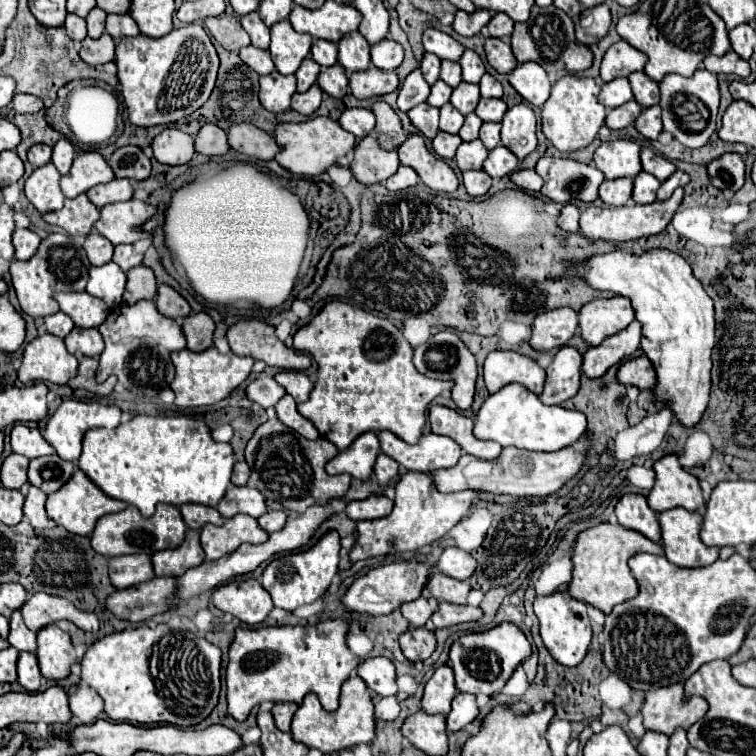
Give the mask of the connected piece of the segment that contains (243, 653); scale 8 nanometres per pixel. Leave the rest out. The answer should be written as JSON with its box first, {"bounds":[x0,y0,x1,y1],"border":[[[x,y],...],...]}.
{"bounds":[225,620,359,720],"border":[[[327,620],[315,626],[263,626],[263,628],[237,628],[229,644],[229,662],[225,670],[227,682],[227,702],[229,714],[235,720],[245,720],[253,706],[271,700],[271,702],[297,702],[301,704],[307,692],[315,692],[321,698],[325,710],[335,710],[339,706],[339,690],[345,678],[351,676],[353,668],[359,664],[359,658],[349,652],[345,644],[347,622]]]}

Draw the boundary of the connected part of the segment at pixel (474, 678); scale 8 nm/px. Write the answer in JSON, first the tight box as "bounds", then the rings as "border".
{"bounds":[447,622,531,696],"border":[[[503,622],[485,632],[463,634],[457,642],[453,642],[447,664],[455,672],[455,684],[459,692],[469,692],[469,694],[481,692],[493,696],[497,690],[505,686],[513,670],[529,656],[531,656],[531,644],[525,638],[525,634],[515,624]]]}

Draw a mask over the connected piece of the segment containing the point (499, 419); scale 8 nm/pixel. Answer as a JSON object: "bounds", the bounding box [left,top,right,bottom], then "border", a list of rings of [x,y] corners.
{"bounds":[473,384,587,450],"border":[[[507,384],[499,392],[491,394],[475,418],[473,434],[479,440],[493,440],[501,446],[517,446],[527,450],[559,450],[575,444],[587,432],[585,414],[579,410],[565,410],[561,406],[547,406],[539,402],[531,390],[521,384]]]}

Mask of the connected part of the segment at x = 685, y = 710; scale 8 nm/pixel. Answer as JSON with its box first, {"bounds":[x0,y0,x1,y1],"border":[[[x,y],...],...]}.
{"bounds":[641,684,707,736],"border":[[[683,684],[657,688],[645,694],[641,708],[645,730],[657,730],[667,736],[673,734],[677,726],[689,728],[701,720],[707,712],[707,702],[699,696],[693,696],[689,702],[683,700]]]}

